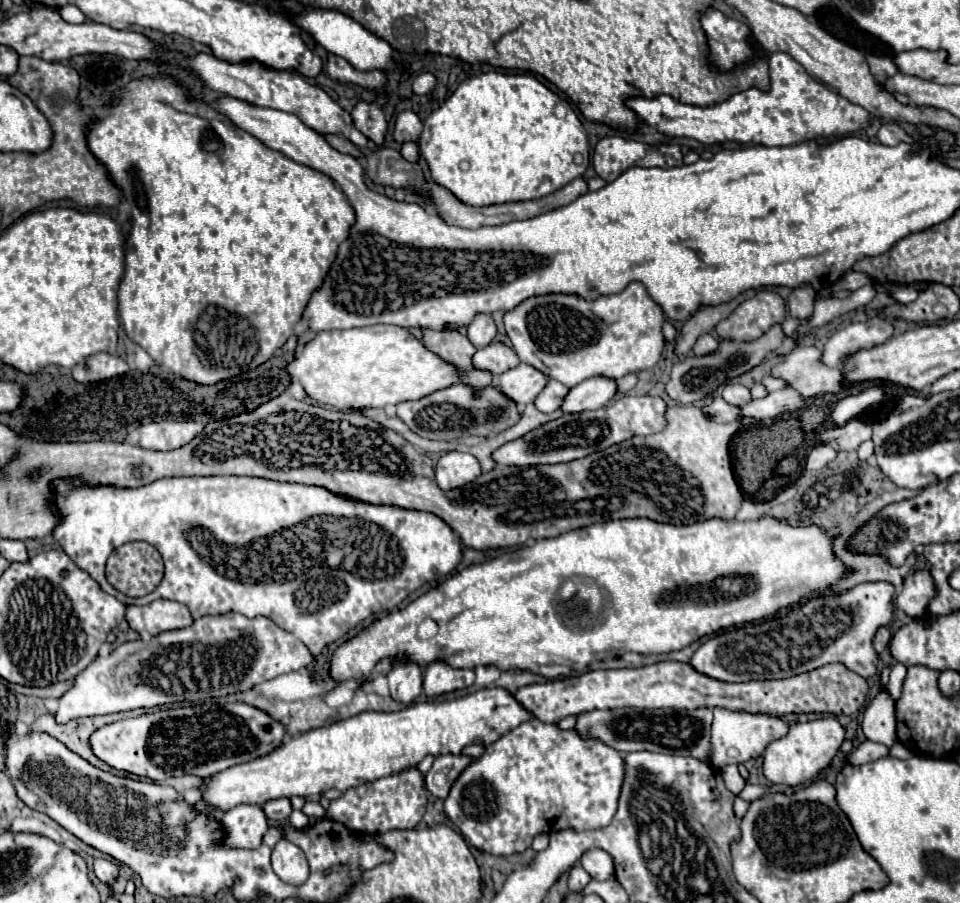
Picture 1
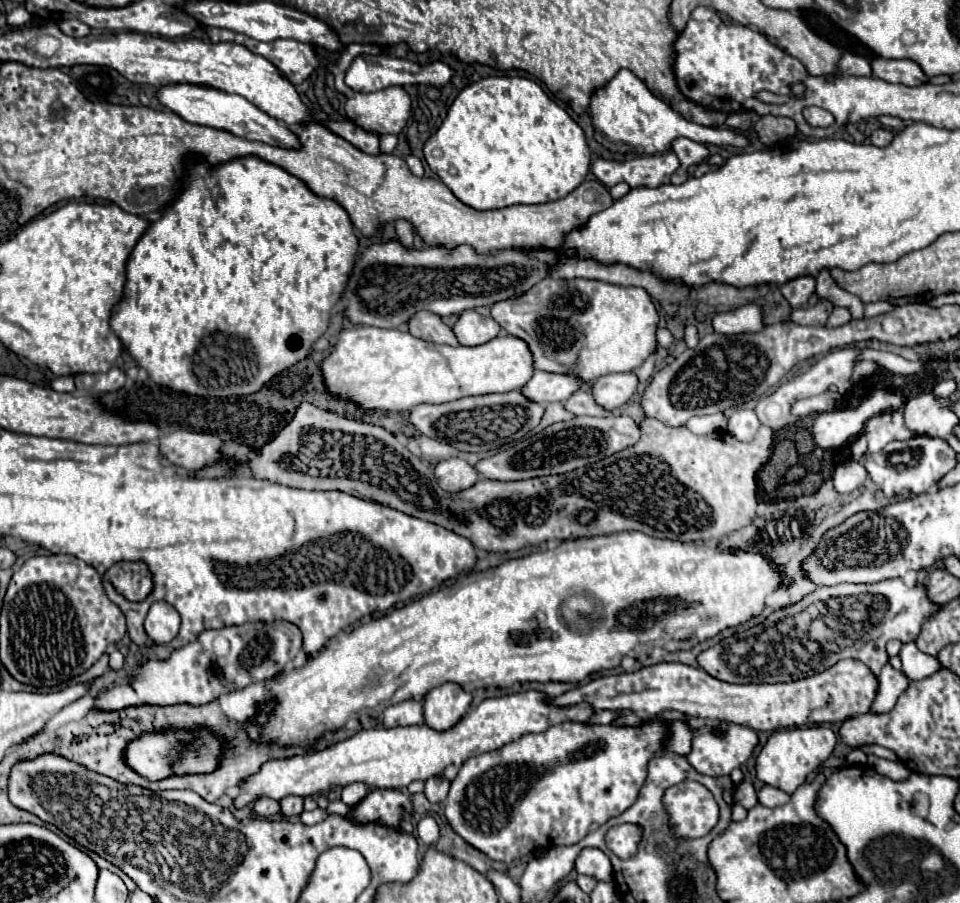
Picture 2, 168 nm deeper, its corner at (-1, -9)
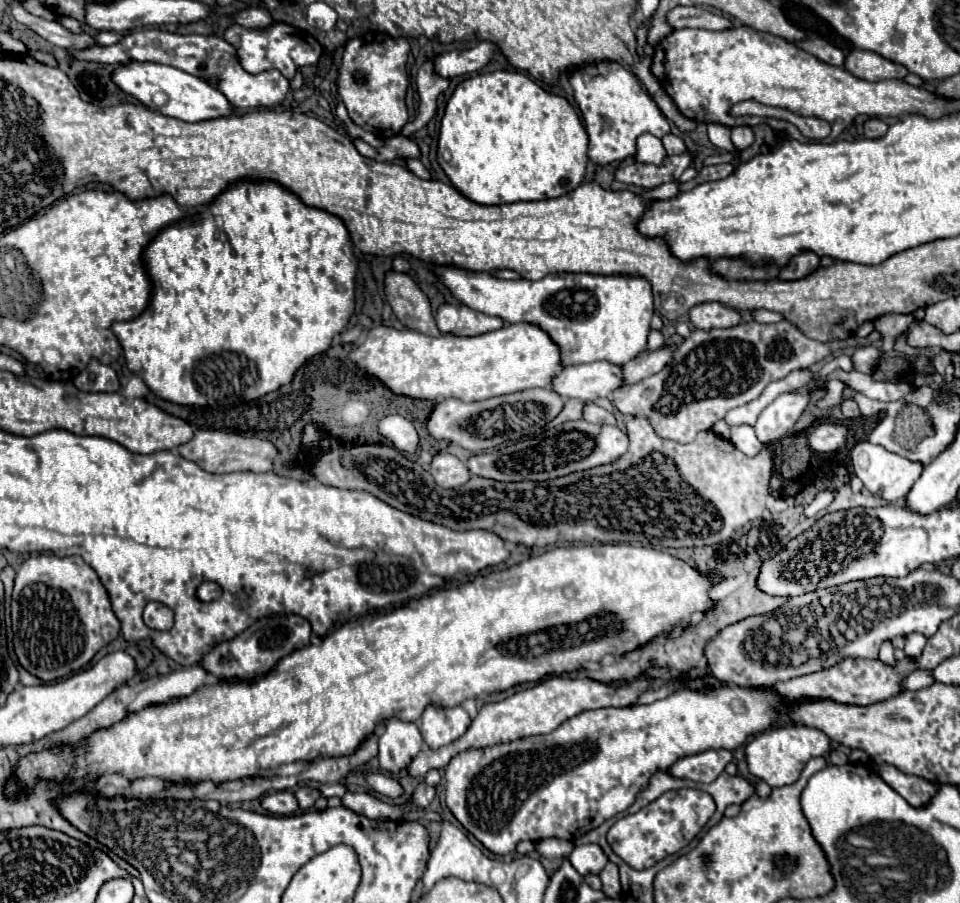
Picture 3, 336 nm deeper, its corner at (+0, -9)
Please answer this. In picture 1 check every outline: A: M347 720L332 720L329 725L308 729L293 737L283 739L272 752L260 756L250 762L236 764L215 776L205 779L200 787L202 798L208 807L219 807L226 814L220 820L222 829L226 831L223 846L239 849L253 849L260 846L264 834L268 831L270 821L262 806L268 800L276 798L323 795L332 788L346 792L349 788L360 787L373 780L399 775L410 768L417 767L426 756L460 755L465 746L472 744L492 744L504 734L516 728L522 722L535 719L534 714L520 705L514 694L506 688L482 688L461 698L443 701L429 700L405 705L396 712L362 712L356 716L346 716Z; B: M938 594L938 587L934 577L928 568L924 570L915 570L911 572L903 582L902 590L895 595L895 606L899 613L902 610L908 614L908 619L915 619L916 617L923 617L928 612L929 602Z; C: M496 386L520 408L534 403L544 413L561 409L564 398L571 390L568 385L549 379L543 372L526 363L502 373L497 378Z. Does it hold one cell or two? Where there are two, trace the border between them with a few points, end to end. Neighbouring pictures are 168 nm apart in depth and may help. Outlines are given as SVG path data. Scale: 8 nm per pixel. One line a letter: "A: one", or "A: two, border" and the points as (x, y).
A: two, border (261, 806), (255, 803), (240, 803), (225, 811)
B: one
C: two, border (549, 379), (533, 400), (534, 402)

